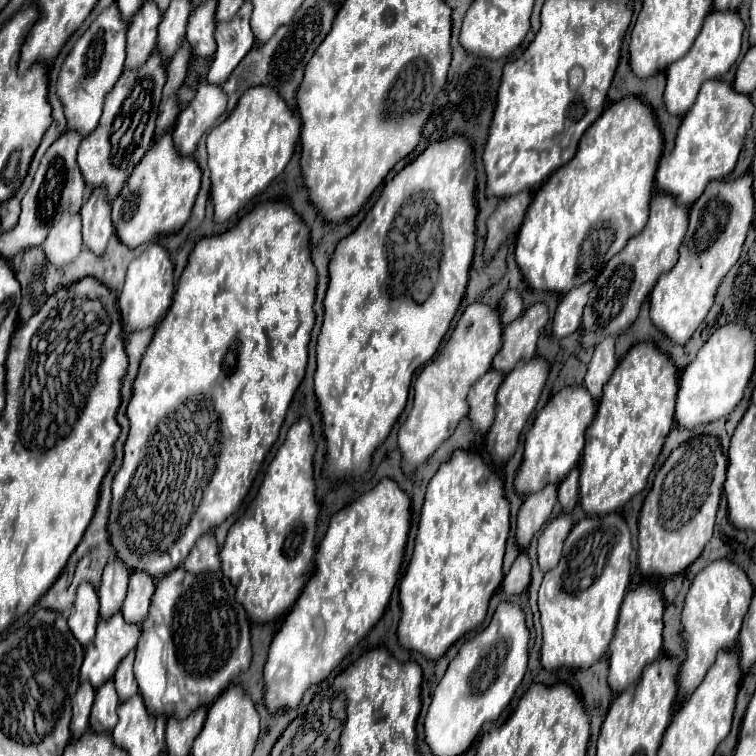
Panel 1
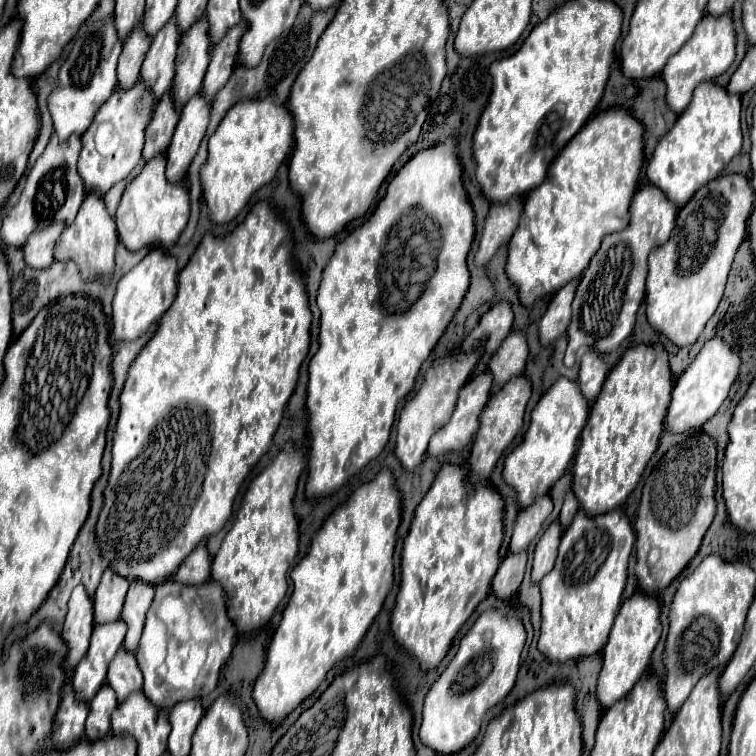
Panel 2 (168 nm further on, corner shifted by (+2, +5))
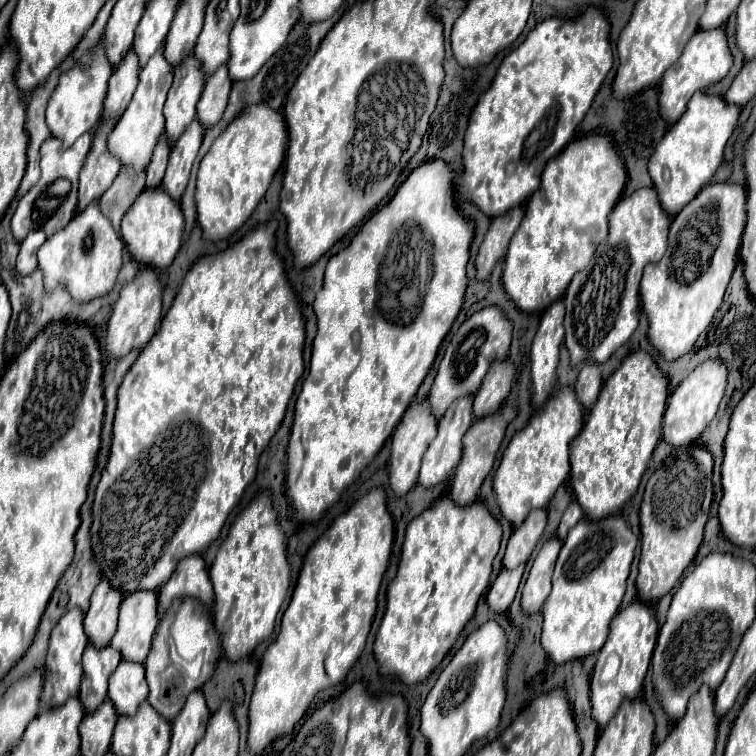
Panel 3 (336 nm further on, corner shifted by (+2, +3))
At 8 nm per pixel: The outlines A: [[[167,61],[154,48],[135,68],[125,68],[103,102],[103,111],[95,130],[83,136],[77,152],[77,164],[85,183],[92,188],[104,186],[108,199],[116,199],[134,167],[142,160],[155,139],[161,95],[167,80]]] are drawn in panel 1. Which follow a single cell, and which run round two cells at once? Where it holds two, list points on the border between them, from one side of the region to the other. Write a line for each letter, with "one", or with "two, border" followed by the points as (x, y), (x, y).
A: one

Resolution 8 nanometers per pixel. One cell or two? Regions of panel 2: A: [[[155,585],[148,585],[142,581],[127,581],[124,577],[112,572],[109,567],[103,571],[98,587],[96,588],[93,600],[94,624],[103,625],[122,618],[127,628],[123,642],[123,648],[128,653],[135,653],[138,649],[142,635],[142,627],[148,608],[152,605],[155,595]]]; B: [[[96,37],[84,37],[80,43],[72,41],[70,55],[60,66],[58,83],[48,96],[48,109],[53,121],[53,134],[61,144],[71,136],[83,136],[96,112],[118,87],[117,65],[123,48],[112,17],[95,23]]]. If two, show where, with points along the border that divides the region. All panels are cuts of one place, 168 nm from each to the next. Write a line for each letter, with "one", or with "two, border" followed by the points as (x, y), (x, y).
A: two, border (129, 582), (120, 610), (121, 617)
B: one

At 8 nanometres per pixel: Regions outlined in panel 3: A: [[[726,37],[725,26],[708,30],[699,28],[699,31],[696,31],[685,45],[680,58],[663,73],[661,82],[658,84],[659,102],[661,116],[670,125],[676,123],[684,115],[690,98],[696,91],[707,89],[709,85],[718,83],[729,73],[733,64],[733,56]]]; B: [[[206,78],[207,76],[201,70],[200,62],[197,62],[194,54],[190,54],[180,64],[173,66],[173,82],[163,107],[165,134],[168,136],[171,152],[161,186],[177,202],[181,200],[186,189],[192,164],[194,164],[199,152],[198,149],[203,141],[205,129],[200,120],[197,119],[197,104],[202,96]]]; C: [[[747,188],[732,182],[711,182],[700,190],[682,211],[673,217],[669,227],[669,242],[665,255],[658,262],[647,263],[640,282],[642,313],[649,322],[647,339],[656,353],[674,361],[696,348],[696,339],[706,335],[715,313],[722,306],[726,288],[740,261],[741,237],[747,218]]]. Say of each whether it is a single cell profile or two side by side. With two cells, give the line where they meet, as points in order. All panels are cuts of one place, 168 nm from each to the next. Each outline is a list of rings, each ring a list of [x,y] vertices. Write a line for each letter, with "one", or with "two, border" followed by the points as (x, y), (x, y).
A: one
B: two, border (196, 118), (182, 131), (171, 146)
C: one

